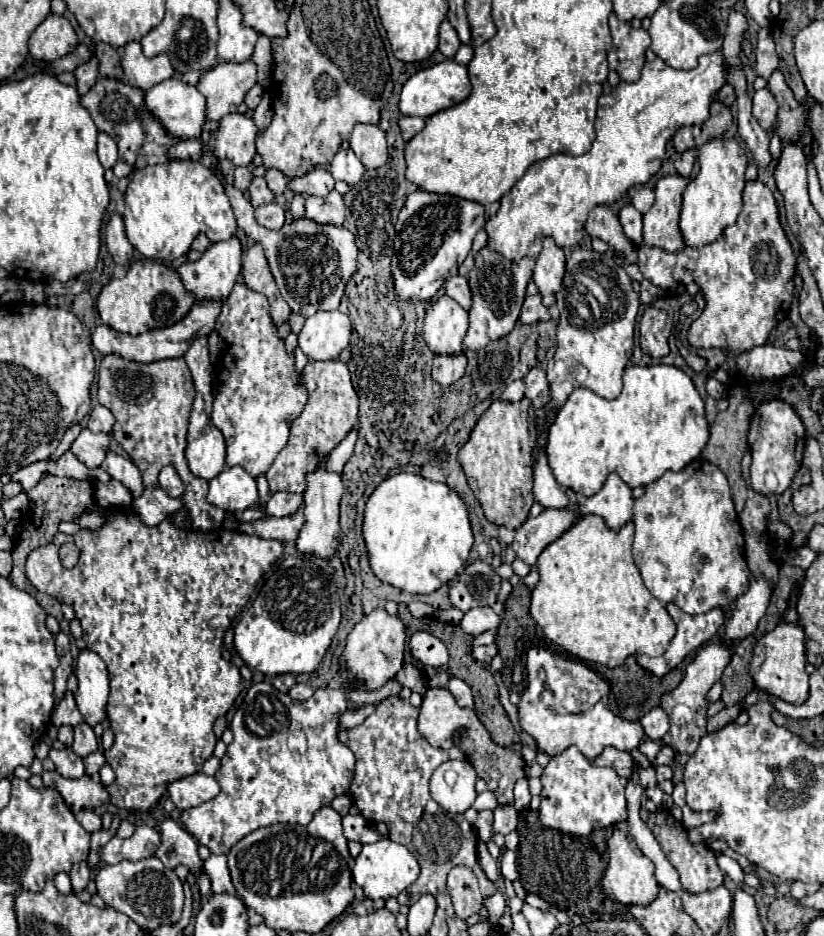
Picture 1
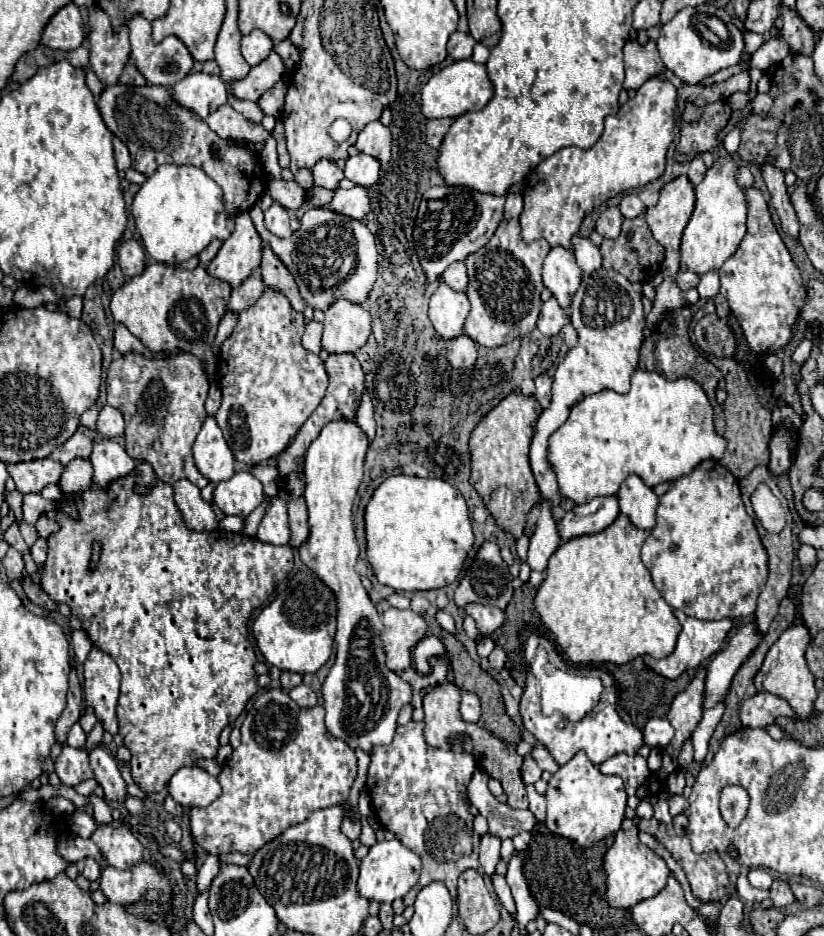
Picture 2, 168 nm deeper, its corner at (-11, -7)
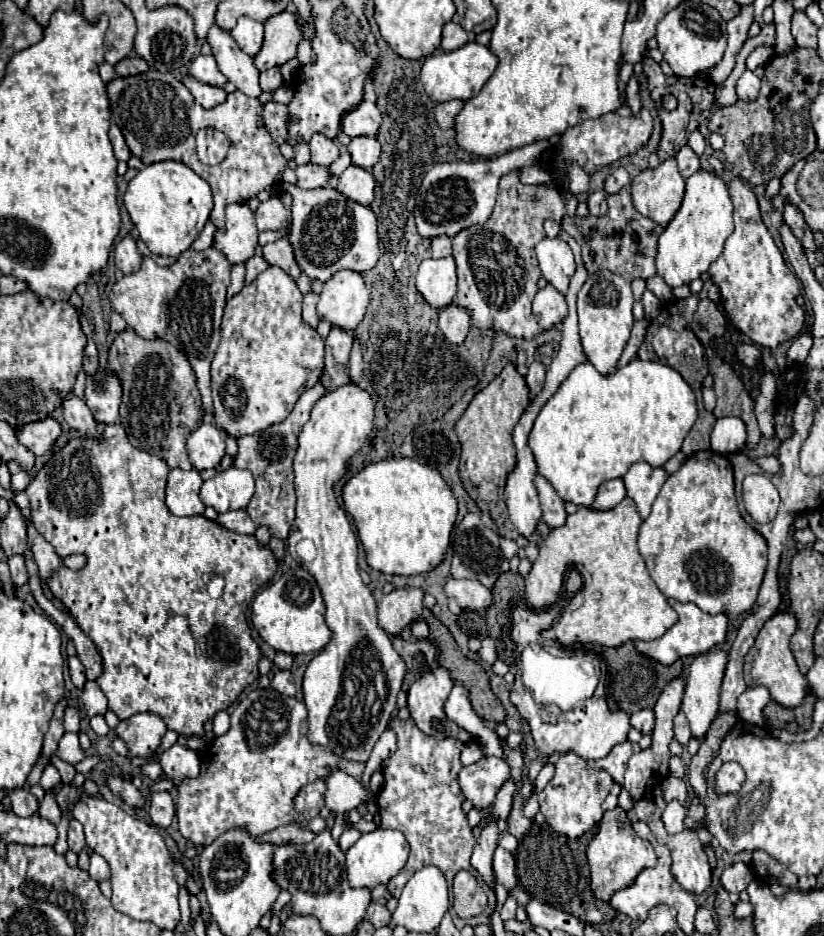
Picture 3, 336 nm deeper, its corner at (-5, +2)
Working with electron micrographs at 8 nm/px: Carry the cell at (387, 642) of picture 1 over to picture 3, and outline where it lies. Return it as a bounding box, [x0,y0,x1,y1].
[378,586,424,636]

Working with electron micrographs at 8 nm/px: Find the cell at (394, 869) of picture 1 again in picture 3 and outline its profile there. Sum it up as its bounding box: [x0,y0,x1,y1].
[346,828,410,888]

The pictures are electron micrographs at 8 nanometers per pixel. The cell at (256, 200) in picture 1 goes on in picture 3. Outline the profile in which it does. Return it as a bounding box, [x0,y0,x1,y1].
[296,162,330,190]

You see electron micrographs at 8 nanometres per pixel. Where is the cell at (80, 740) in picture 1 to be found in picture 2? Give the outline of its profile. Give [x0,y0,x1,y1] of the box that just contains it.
[90,747,126,803]

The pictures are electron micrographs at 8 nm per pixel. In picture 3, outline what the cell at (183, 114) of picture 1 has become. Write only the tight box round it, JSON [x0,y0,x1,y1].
[188,54,226,86]

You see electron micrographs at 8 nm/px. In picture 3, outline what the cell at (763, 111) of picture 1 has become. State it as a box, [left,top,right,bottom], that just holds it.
[736,70,760,102]

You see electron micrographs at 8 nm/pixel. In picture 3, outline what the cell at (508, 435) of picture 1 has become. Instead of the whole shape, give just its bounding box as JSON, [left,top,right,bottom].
[456,362,530,540]

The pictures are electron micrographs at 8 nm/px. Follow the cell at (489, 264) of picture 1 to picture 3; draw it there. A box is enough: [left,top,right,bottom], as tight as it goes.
[452,170,566,340]

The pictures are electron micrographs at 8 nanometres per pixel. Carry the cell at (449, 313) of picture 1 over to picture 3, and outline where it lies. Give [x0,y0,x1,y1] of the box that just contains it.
[416,256,456,308]

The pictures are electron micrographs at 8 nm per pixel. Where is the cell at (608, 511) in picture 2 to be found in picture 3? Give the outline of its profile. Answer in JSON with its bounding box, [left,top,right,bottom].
[592,478,626,510]

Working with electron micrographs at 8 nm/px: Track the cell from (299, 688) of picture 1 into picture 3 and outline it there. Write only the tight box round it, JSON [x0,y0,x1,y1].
[270,670,296,696]

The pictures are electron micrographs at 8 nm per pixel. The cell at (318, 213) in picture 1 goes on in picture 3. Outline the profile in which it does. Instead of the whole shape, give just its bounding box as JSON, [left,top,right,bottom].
[338,164,376,206]

